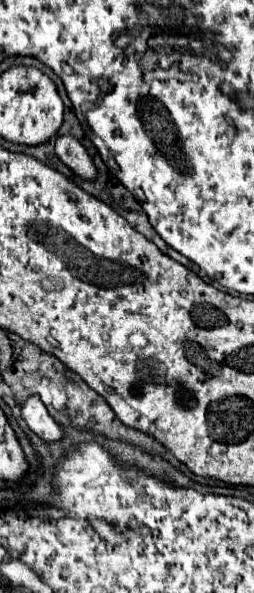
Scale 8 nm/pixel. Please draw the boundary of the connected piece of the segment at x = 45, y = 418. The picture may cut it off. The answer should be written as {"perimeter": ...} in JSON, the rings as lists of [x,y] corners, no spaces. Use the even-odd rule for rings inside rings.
{"perimeter":[[[31,395],[21,405],[21,417],[29,425],[33,433],[37,433],[45,441],[59,441],[63,437],[63,429],[53,421],[53,417],[47,413],[47,407],[39,399],[39,395]]]}

